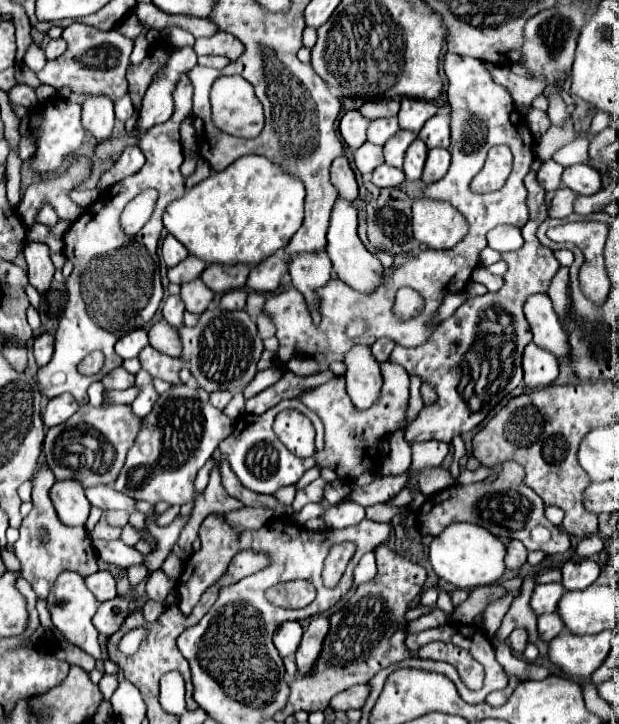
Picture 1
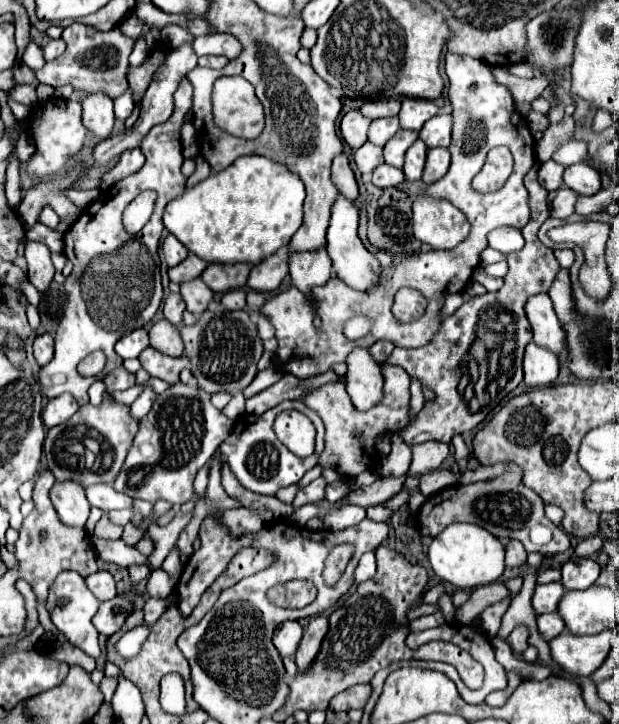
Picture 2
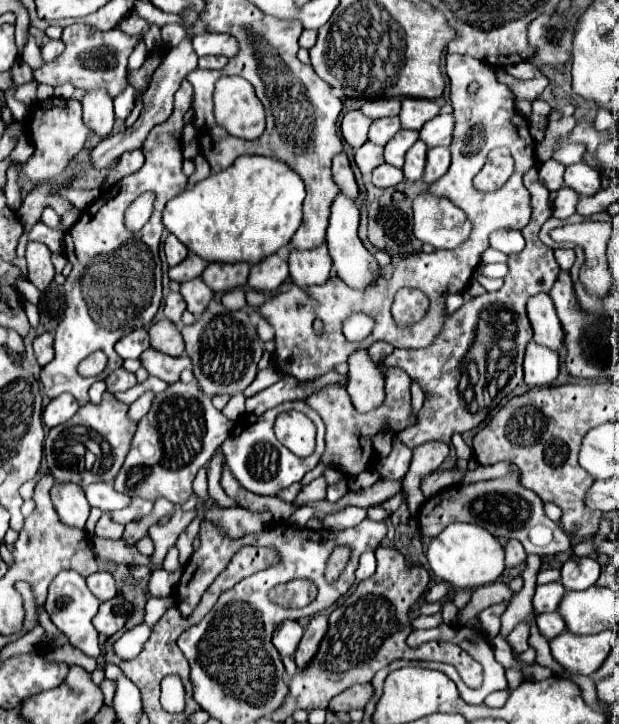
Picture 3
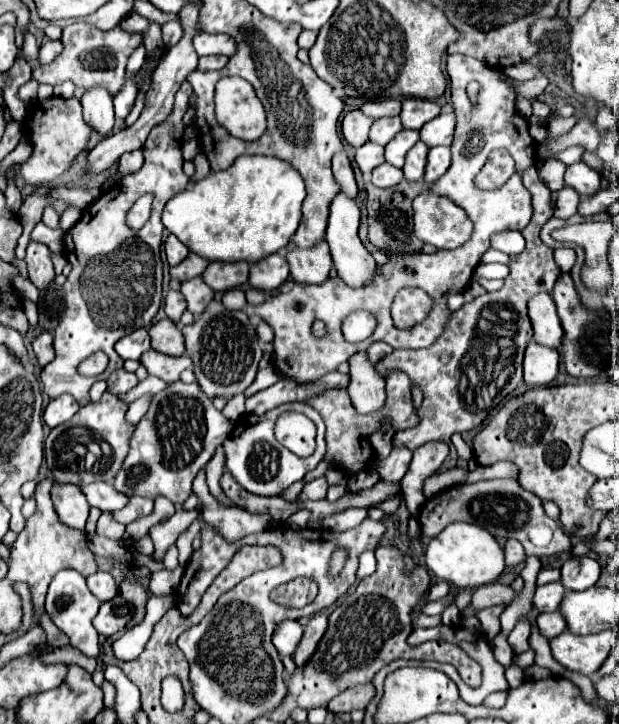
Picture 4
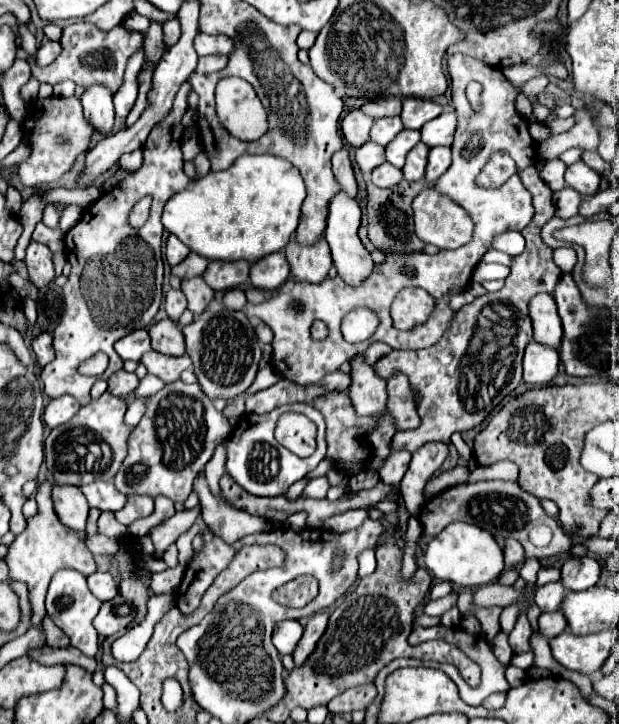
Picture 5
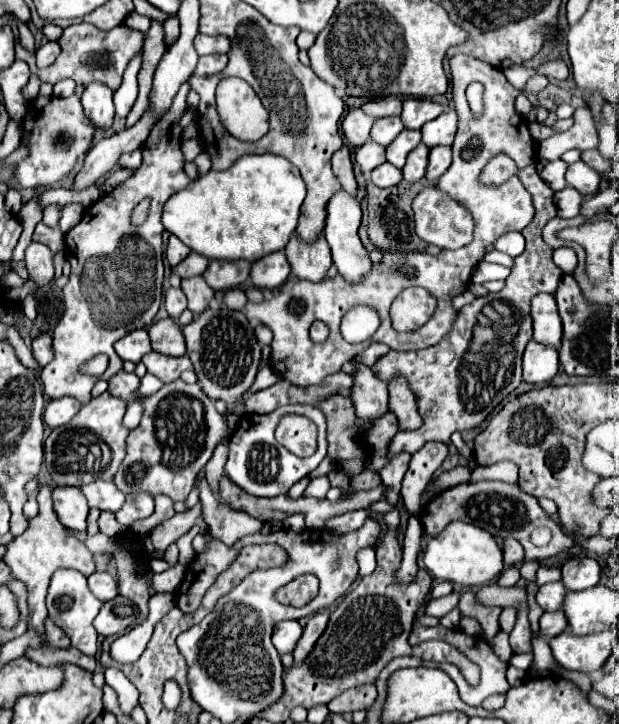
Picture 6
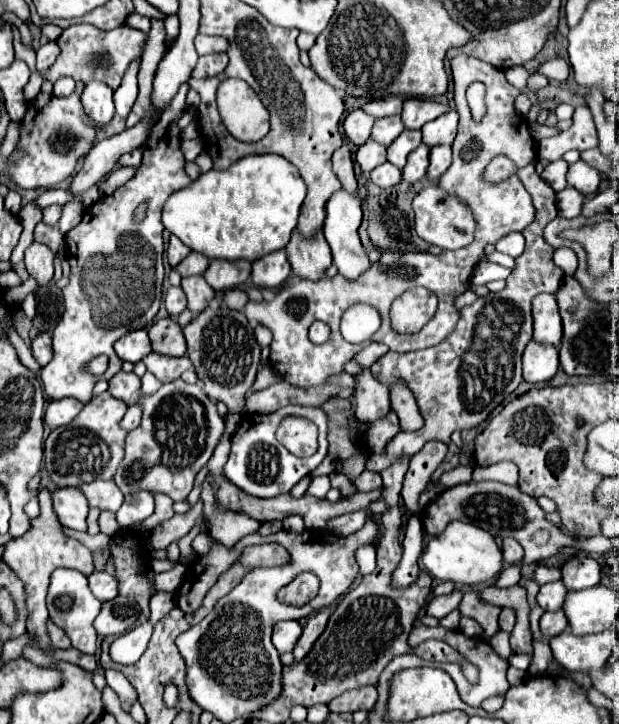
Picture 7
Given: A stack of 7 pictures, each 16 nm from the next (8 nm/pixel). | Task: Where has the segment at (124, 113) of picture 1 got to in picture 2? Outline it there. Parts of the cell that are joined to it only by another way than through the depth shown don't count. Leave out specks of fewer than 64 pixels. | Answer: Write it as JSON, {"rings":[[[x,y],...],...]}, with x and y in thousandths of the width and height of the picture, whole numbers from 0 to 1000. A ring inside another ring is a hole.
{"rings":[[[204,124],[204,130],[197,130],[187,141],[184,141],[184,155],[191,166],[204,166],[216,152],[216,141],[213,141],[213,127]]]}

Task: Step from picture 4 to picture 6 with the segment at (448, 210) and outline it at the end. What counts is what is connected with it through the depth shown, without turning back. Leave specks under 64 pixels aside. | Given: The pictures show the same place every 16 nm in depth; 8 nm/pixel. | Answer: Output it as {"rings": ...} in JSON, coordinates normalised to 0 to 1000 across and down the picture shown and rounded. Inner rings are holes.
{"rings":[[[701,254],[688,257],[666,279],[666,290],[669,290],[669,318],[672,326],[679,331],[685,331],[688,337],[701,337],[708,343],[721,343],[721,345],[737,345],[756,337],[756,331],[763,331],[766,323],[766,304],[759,298],[759,293],[743,285],[737,276],[730,276],[724,268],[711,265]]]}

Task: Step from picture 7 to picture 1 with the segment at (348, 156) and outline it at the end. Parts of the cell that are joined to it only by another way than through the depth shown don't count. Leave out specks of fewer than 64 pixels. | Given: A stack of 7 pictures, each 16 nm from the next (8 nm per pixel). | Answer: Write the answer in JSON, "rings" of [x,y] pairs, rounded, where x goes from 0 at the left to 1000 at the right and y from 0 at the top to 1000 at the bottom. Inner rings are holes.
{"rings":[[[559,215],[543,218],[543,221],[536,224],[533,251],[536,251],[536,257],[546,262],[546,271],[549,271],[549,273],[556,273],[556,276],[562,276],[562,279],[572,279],[572,276],[578,273],[578,254],[575,254],[572,238],[569,238]]]}

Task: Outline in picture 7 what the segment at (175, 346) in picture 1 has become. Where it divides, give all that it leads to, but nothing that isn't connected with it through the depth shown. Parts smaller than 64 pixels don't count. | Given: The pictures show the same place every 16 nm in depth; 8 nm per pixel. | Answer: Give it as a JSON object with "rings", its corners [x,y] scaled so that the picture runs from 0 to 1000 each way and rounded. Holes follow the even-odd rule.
{"rings":[[[262,439],[239,453],[239,461],[246,470],[249,486],[268,489],[268,492],[297,492],[300,489],[297,461],[294,461],[294,453],[288,450],[284,442]]]}

